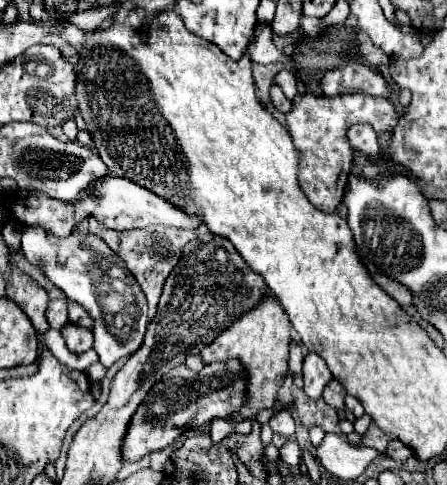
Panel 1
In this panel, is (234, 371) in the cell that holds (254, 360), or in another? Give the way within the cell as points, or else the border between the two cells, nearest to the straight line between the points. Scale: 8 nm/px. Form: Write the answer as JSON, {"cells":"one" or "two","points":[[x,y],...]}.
{"cells":"two","points":[[206,365],[218,361],[239,359],[247,369],[249,379],[246,404],[243,404],[239,413],[234,413],[230,421]]}

